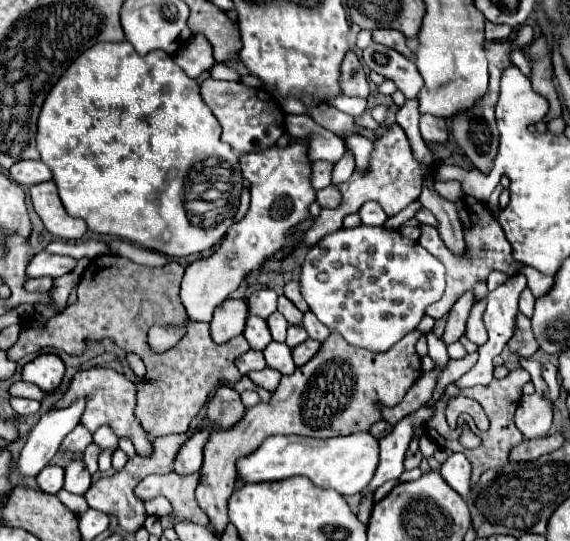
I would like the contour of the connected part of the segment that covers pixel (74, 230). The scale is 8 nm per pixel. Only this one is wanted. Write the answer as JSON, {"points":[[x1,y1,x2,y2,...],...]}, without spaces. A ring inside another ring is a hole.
{"points":[[53,181,33,185,29,189,29,195,31,195,37,215,43,219,49,233,53,233,61,239,73,239,73,241,77,241,85,235,85,231,87,231,85,221,67,215]]}

